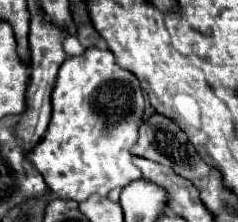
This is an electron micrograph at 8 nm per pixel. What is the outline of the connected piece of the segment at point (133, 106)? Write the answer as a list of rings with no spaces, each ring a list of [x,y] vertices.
[[[90,46],[82,54],[66,58],[64,64],[60,66],[58,80],[52,92],[52,120],[46,138],[36,144],[36,150],[32,150],[32,164],[44,176],[52,192],[60,198],[72,198],[76,202],[84,202],[92,194],[108,196],[110,190],[122,188],[142,178],[140,170],[132,164],[134,156],[130,154],[130,148],[134,146],[138,136],[142,116],[144,116],[144,96],[136,76],[120,68],[110,50]]]

